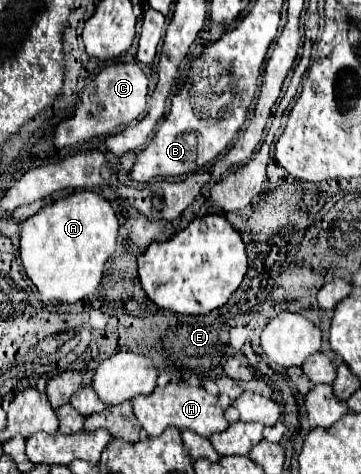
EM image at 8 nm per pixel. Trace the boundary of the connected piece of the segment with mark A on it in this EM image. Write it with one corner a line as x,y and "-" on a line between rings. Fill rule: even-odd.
73,192
49,206
43,206
37,214
21,222
19,258
27,278
37,288
43,304
73,304
93,294
101,282
105,262
113,256
117,246
117,216
111,204
95,192

